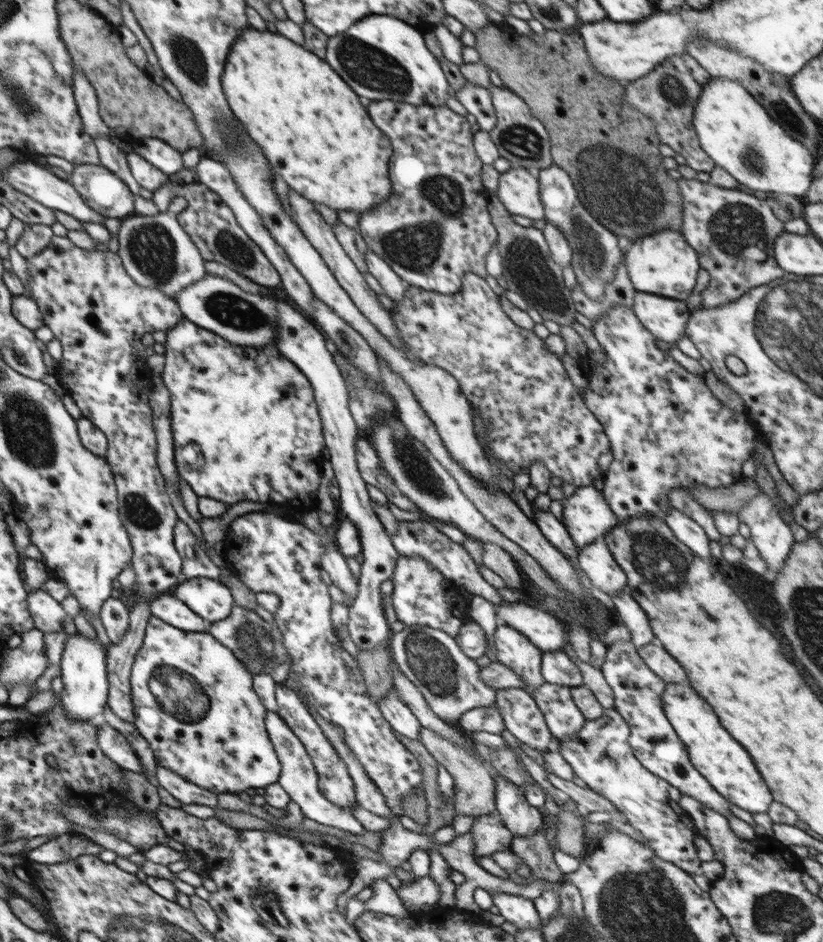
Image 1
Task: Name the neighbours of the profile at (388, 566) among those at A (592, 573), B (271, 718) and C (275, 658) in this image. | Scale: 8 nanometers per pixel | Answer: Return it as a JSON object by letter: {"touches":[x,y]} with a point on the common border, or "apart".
{"A":"apart","B":"apart","C":"apart"}

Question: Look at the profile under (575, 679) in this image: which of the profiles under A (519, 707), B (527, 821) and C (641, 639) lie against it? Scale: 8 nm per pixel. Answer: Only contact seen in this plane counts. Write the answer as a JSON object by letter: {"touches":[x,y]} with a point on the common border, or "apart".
{"A":"apart","B":"apart","C":"apart"}

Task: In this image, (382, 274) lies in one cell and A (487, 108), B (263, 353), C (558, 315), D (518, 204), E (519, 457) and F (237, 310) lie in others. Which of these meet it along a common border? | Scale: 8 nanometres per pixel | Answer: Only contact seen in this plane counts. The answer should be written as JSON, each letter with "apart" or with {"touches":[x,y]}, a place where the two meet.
{"A":"apart","B":"apart","C":"apart","D":"apart","E":{"touches":[402,299]},"F":"apart"}

